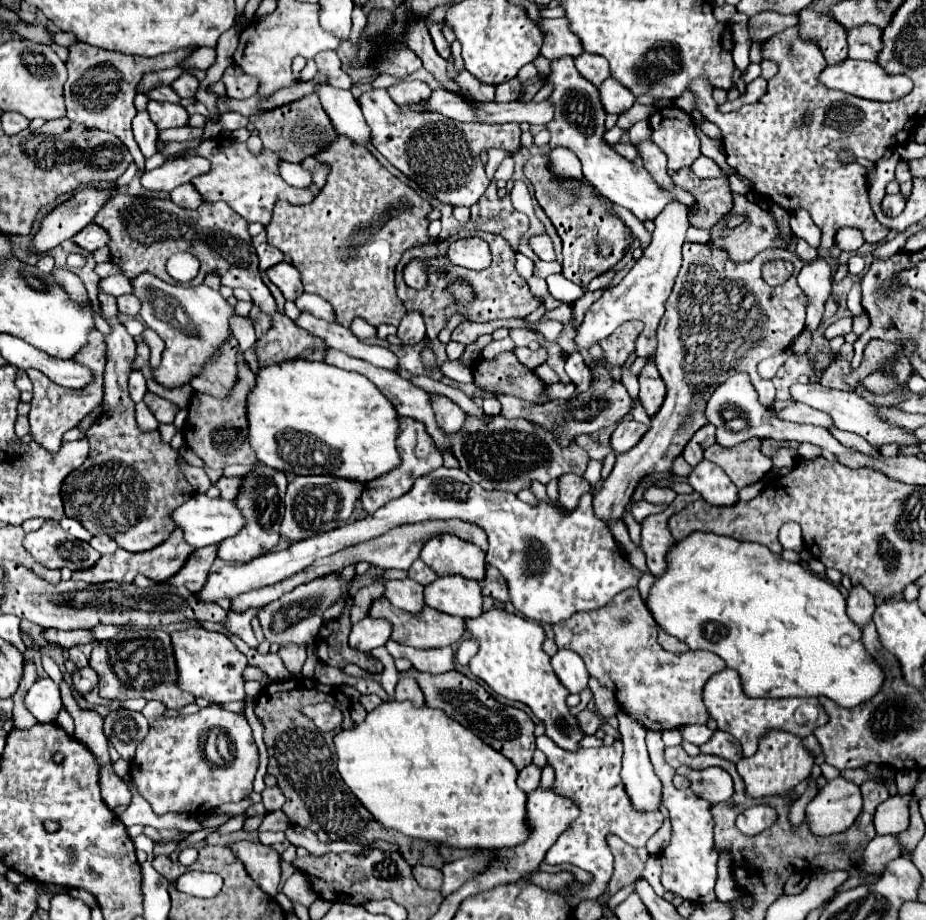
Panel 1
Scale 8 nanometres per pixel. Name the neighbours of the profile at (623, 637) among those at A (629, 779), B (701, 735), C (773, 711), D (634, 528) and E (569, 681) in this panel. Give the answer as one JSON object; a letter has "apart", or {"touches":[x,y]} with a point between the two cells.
{"A":{"touches":[633,718]},"B":{"touches":[689,724]},"C":{"touches":[702,691]},"D":"apart","E":{"touches":[580,656]}}

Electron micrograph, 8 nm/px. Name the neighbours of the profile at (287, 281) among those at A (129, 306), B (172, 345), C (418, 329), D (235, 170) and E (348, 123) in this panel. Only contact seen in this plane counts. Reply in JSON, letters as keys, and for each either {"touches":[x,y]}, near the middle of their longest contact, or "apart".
{"A":"apart","B":"apart","C":"apart","D":"apart","E":"apart"}

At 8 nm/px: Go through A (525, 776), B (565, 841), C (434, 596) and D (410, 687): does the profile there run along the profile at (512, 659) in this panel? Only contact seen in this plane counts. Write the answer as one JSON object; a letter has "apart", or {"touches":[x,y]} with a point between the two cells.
{"A":"apart","B":{"touches":[558,745]},"C":{"touches":[475,616]},"D":"apart"}

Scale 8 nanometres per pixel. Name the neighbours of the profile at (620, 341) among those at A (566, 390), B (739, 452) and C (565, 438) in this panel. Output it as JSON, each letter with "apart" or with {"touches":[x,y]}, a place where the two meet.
{"A":"apart","B":"apart","C":{"touches":[606,366]}}

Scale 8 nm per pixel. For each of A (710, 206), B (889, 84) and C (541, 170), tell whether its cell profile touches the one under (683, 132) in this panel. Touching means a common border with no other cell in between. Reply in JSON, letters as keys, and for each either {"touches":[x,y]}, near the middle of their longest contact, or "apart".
{"A":{"touches":[679,168]},"B":"apart","C":"apart"}

